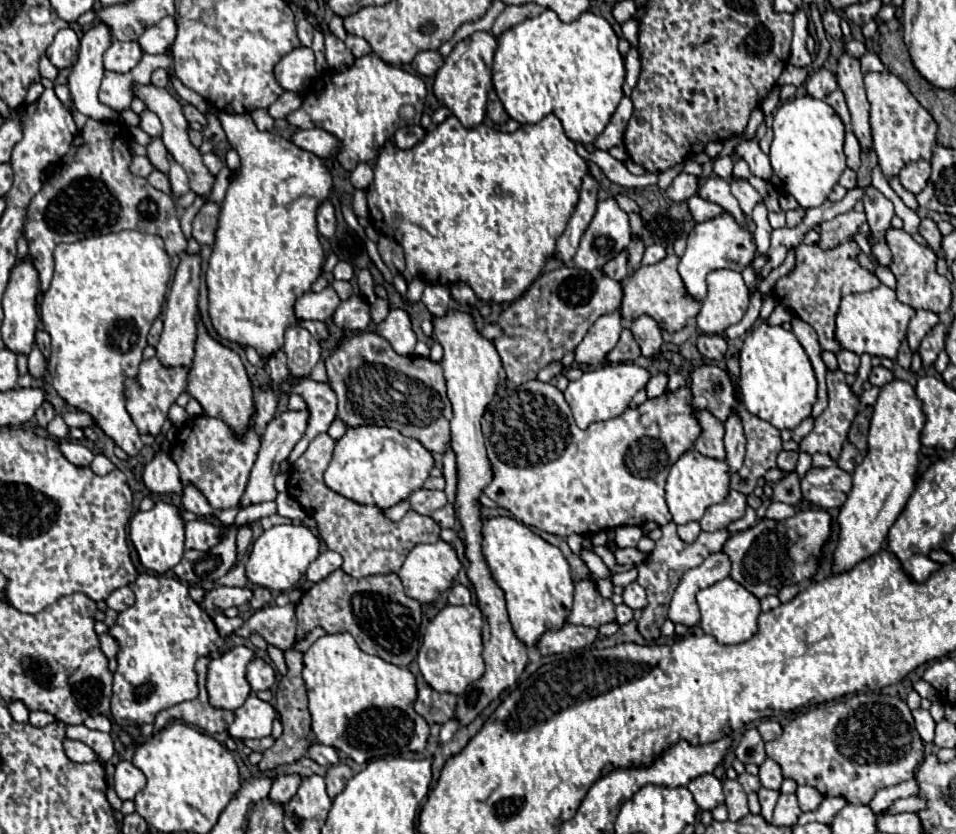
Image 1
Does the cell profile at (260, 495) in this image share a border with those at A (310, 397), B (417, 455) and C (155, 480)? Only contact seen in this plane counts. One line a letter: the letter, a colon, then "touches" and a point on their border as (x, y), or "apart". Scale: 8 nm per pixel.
A: touches (301, 436)
B: apart
C: apart

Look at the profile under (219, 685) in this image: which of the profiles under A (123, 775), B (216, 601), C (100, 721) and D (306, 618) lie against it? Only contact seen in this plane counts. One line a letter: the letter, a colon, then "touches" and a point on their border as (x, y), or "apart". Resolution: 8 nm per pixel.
A: apart
B: apart
C: apart
D: apart

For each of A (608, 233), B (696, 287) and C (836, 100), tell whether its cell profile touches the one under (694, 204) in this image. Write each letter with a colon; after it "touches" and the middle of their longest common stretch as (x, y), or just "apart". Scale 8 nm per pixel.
A: apart
B: touches (710, 219)
C: apart

